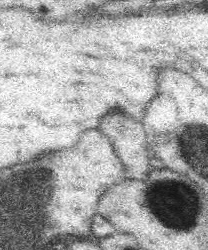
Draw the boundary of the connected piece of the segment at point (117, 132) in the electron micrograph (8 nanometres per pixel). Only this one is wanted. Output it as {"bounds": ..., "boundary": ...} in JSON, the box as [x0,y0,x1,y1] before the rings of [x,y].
{"bounds":[100,114,150,180],"boundary":[[[108,114],[100,132],[110,138],[116,156],[126,168],[128,180],[146,180],[150,170],[150,156],[146,146],[146,134],[142,124],[130,120],[124,114]]]}

